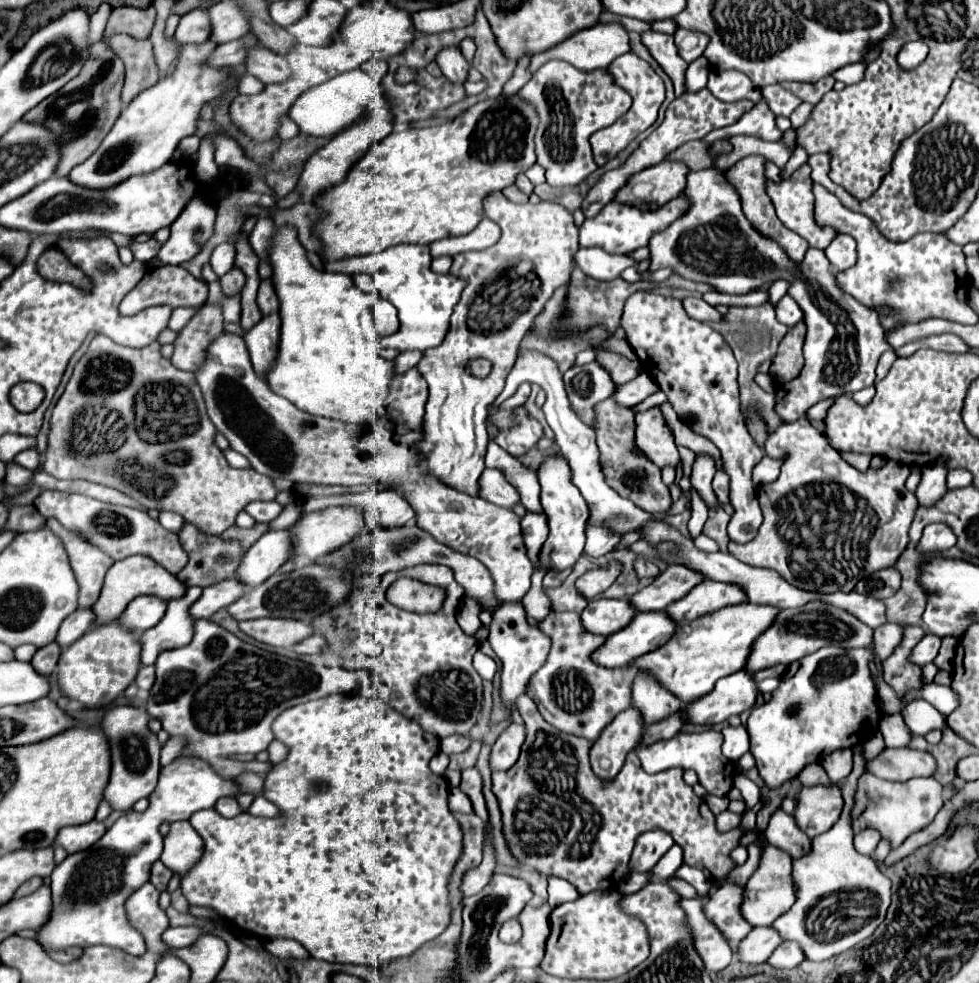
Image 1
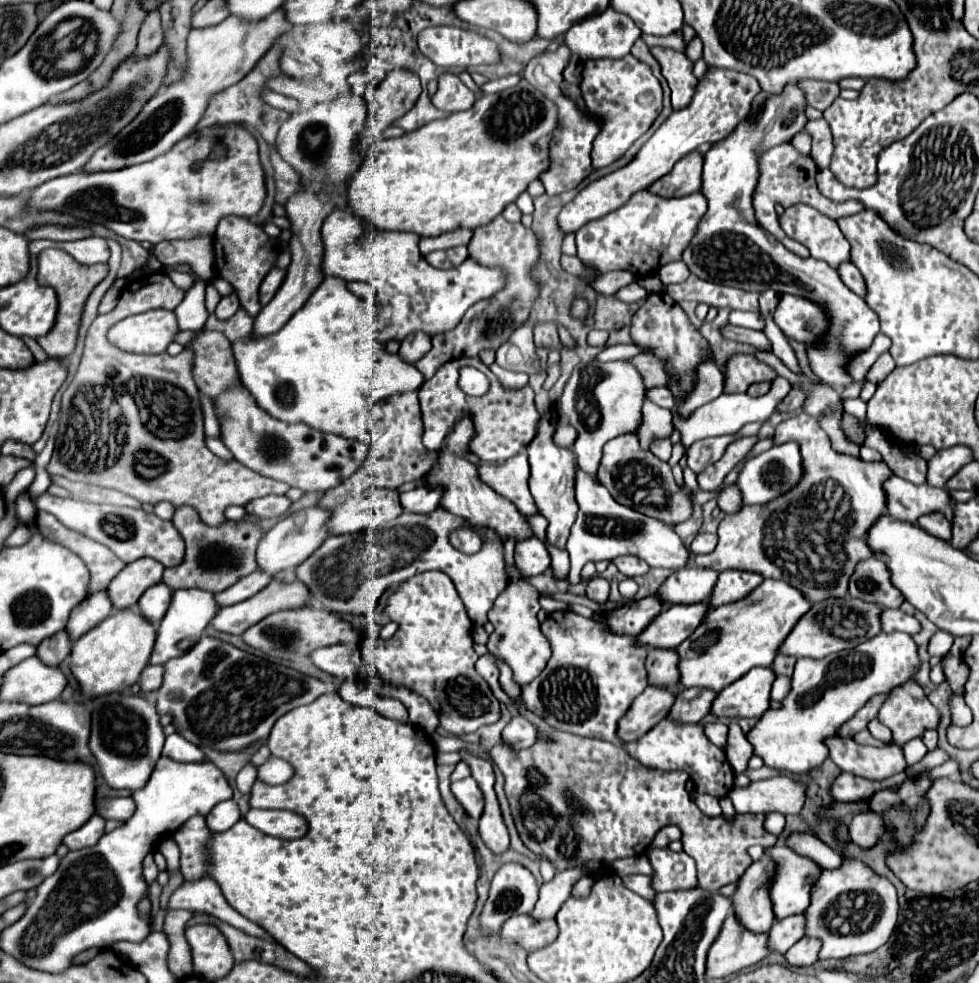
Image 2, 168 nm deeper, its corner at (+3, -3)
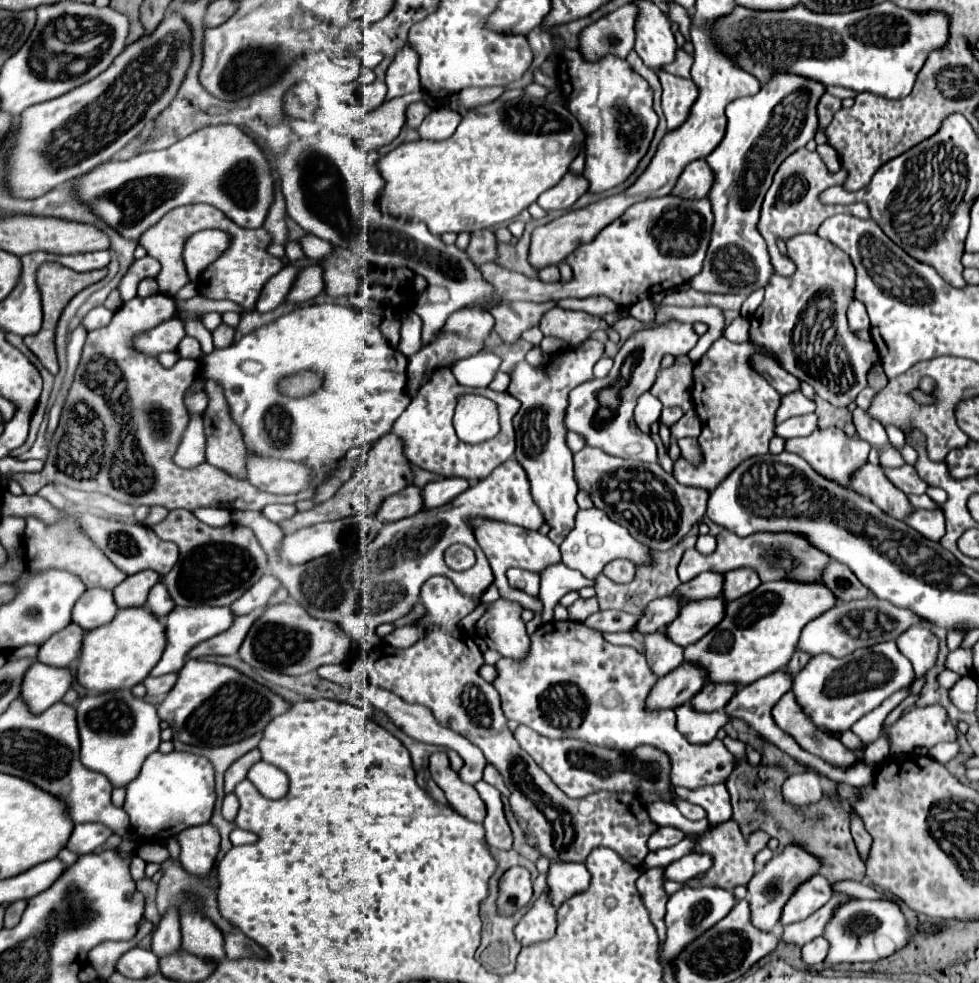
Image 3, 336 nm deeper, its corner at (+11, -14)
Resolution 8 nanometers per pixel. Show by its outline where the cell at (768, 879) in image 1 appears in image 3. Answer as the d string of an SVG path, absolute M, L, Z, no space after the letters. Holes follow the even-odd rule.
M820 874L810 876L788 898L780 916L780 924L792 924L808 918L812 912L822 908L822 904L826 904L830 896L832 896L830 882Z

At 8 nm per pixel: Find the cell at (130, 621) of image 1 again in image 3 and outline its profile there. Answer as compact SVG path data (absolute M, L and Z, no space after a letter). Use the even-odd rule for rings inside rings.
M158 582L150 594L148 594L148 600L144 604L156 618L164 618L176 604L170 600L170 594L166 592L166 586L162 582Z

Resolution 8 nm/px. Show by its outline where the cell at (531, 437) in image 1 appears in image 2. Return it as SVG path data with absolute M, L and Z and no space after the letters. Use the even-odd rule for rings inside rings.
M458 357L448 363L444 363L436 375L428 381L424 381L422 389L418 391L418 401L422 409L422 419L424 419L424 445L426 449L440 451L444 447L446 437L452 431L452 425L460 421L460 417L470 415L474 421L474 439L468 445L468 451L474 453L482 463L502 463L520 451L526 449L526 445L534 439L536 427L538 427L538 411L534 407L534 391L530 385L522 389L504 389L502 383L494 377L494 373L480 363L478 357ZM464 367L476 367L480 369L488 381L490 381L490 391L484 397L468 397L462 393L458 387L458 371Z

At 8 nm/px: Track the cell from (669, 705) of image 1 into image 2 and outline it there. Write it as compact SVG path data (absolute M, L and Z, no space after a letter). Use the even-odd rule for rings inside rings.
M648 647L646 671L652 685L664 685L676 691L678 689L678 651Z

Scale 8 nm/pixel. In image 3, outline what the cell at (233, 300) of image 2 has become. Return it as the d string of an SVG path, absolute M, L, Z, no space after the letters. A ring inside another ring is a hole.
M220 324L220 326L212 332L212 336L214 336L214 346L216 346L216 348L226 348L226 346L232 344L234 328L228 326L228 324Z

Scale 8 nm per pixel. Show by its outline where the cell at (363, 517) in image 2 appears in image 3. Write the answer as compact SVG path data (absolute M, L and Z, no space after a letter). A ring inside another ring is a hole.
M410 486L404 488L402 492L388 496L386 500L382 500L382 504L378 506L378 510L372 514L380 524L390 524L402 518L408 518L412 514L416 514L418 510L422 510L422 498L420 498L420 488L418 486Z

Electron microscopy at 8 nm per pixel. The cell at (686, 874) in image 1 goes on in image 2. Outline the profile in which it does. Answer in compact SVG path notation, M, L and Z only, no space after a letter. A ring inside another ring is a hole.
M652 847L648 851L650 863L656 871L652 877L652 887L658 891L678 891L678 889L694 889L698 887L696 879L696 863L684 851L674 853L668 847L658 849Z

